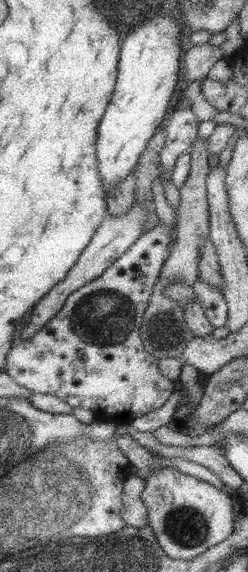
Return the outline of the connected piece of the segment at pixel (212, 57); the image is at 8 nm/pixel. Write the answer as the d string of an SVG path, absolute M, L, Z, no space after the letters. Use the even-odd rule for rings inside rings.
M203 43L188 48L181 60L183 78L191 82L206 77L207 70L220 59L222 59L220 46Z

